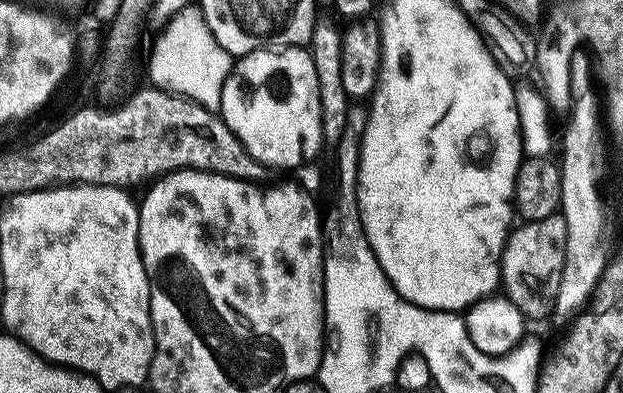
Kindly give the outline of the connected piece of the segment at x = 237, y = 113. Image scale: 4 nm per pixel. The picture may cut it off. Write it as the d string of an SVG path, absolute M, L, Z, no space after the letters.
M295 45L292 47L283 47L281 49L253 51L252 53L241 56L241 58L231 66L230 75L224 81L224 89L222 90L222 110L220 114L223 121L228 125L228 129L232 129L234 136L248 149L248 153L252 157L256 157L256 161L260 161L265 167L271 169L277 169L277 167L295 167L295 169L298 169L307 161L314 161L314 158L318 155L318 150L323 150L324 144L321 125L320 89L317 87L316 67L313 64L313 57L309 50L307 50L305 46Z

